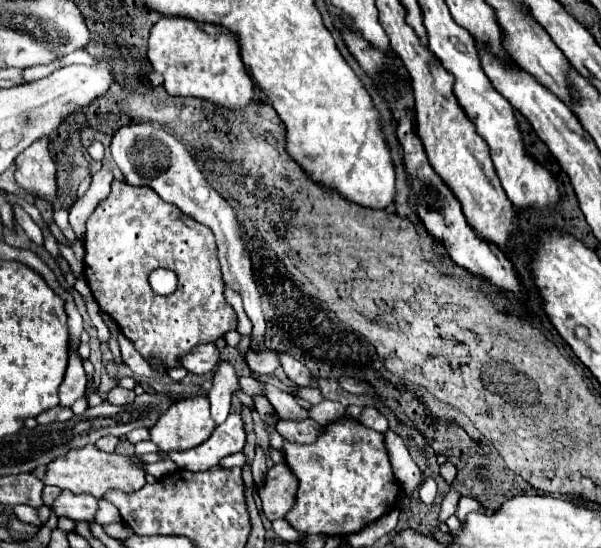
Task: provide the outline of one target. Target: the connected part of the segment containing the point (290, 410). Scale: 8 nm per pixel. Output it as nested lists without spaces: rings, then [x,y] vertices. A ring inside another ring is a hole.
[[[269,383],[263,384],[266,388],[266,397],[281,420],[304,420],[309,418],[308,411],[299,406],[292,395]]]

